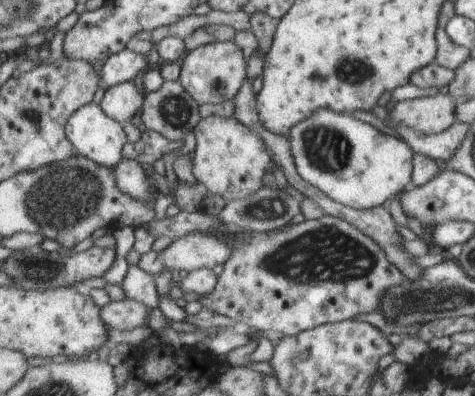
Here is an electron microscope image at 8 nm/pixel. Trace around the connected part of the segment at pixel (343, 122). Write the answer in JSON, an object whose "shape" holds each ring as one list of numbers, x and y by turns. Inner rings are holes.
{"shape":[[320,109,292,128,294,156,300,174,334,200,355,209,371,209,396,196,410,182,410,144,352,115]]}

